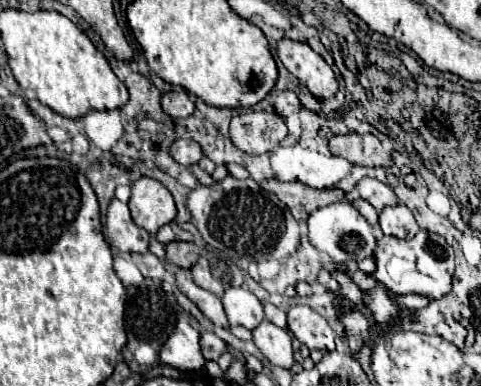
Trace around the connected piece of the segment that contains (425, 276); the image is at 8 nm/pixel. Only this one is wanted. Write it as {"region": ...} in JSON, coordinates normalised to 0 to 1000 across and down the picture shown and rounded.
{"region":[[[871,598],[859,619],[825,619],[825,614],[792,614],[780,645],[780,728],[796,733],[813,759],[850,764],[867,759],[888,775],[917,775],[938,759],[938,723],[946,707],[946,661],[942,640],[909,604]]]}

